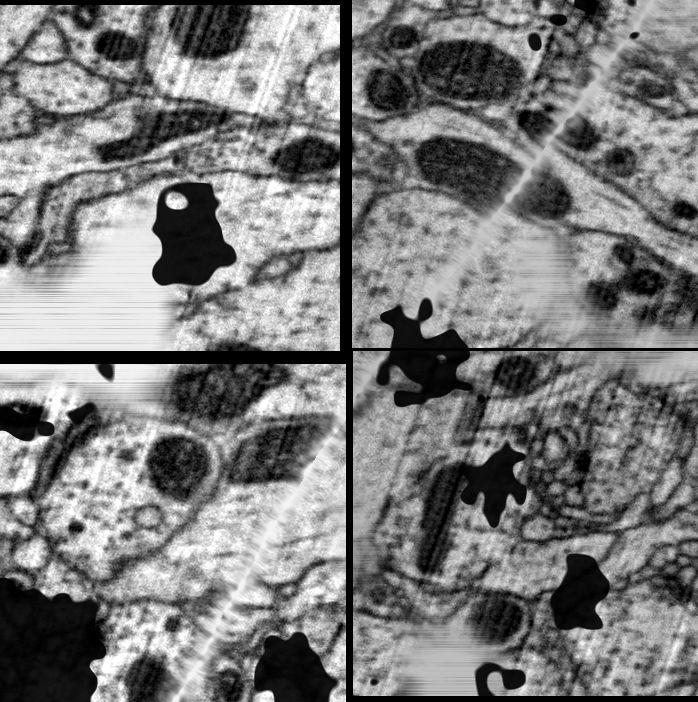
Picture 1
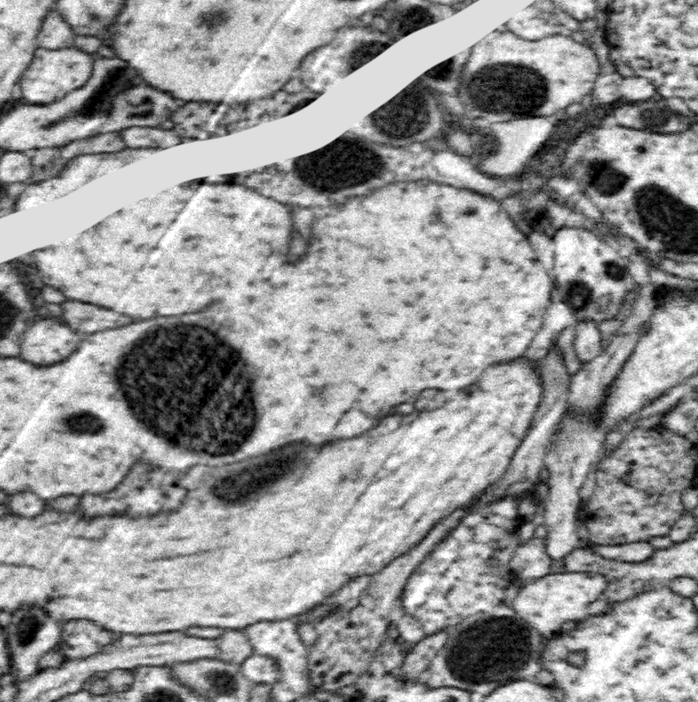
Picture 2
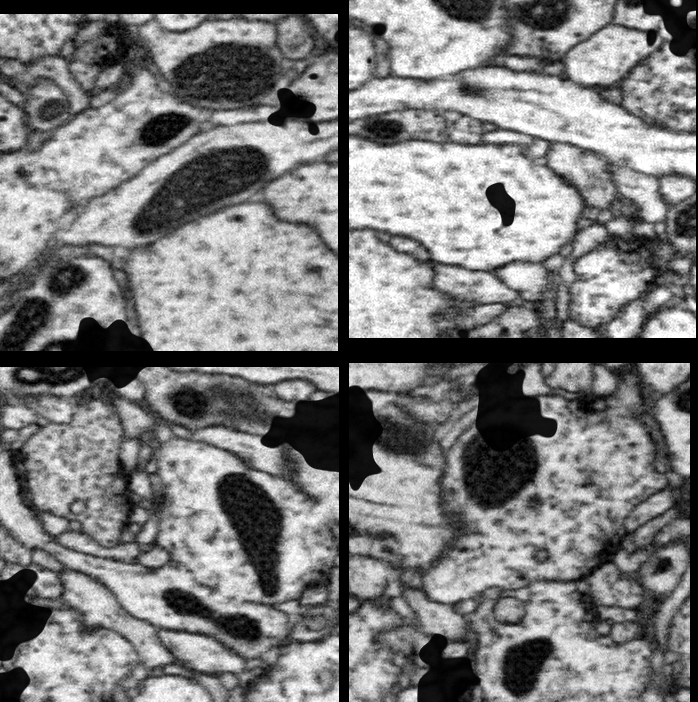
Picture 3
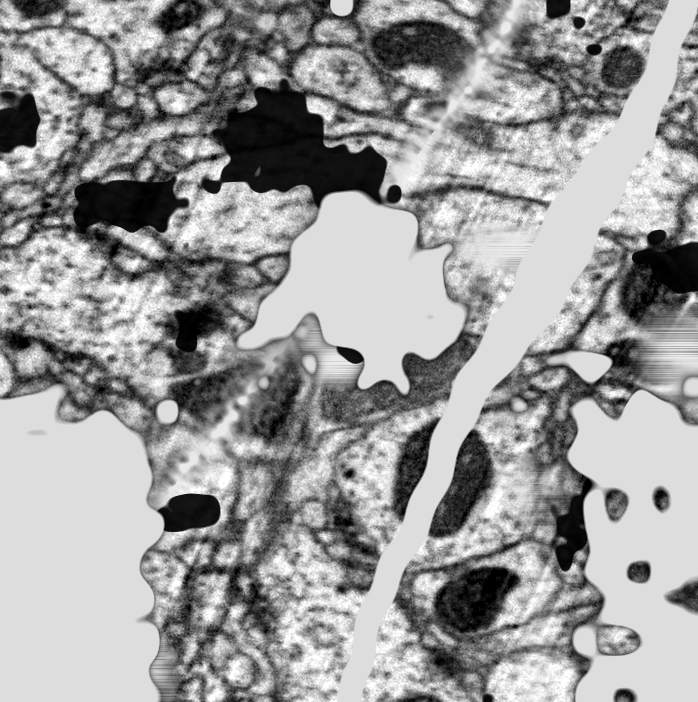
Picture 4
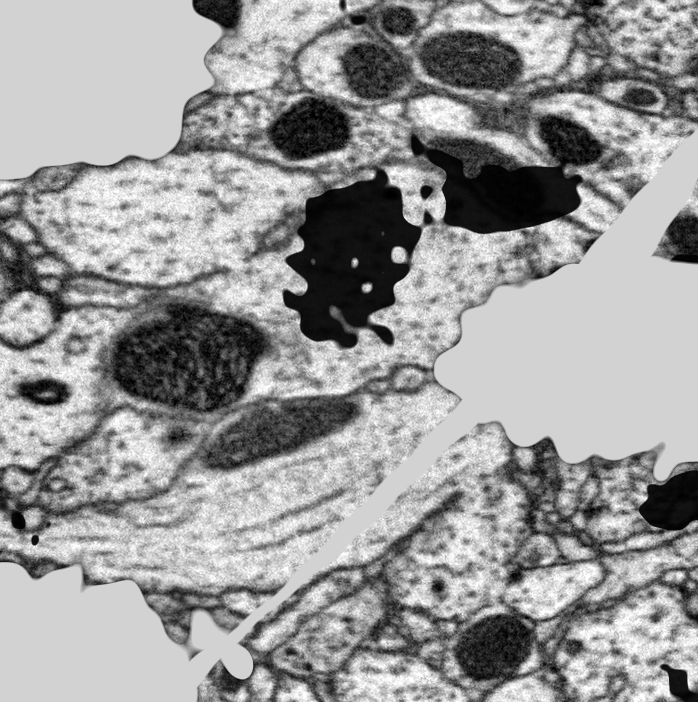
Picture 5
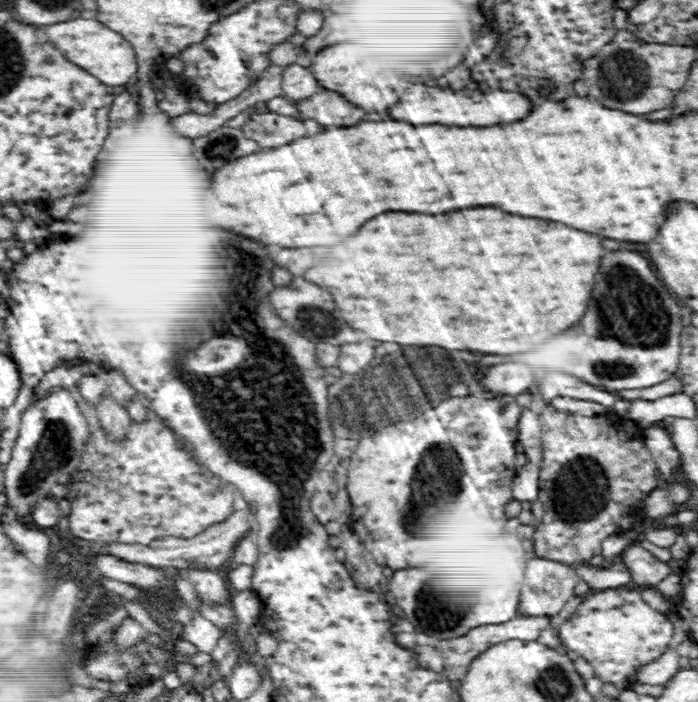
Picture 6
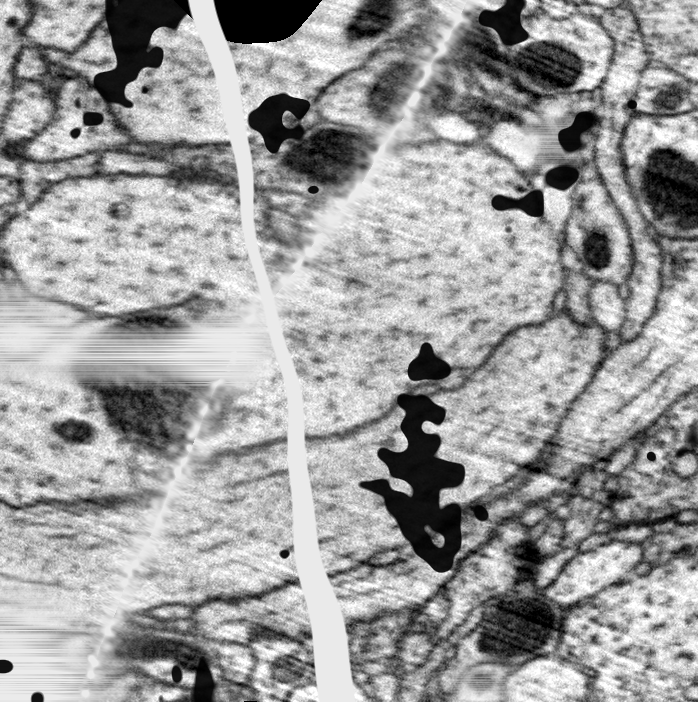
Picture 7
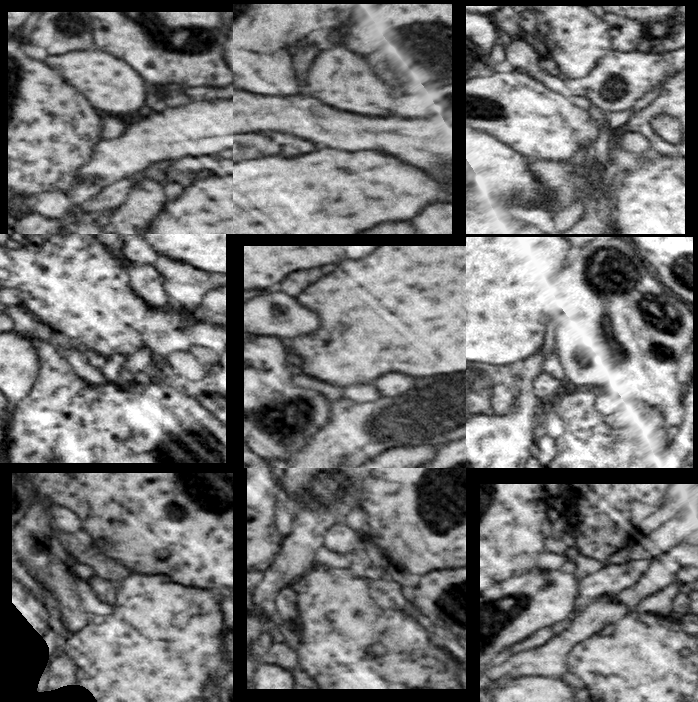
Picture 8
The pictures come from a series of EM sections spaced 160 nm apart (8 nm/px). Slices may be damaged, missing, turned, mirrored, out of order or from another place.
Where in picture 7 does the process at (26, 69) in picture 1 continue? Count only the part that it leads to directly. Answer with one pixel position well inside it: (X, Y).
(32, 110)

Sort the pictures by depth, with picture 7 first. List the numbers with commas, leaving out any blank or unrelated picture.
7, 2, 5, 1, 3, 8, 4, 6

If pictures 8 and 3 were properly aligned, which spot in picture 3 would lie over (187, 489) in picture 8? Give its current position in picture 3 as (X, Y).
(517, 489)

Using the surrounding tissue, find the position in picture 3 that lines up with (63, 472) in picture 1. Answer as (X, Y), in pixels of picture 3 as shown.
(618, 462)

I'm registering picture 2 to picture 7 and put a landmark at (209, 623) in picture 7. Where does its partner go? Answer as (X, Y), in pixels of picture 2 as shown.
(225, 646)

